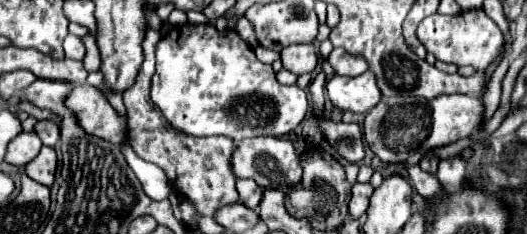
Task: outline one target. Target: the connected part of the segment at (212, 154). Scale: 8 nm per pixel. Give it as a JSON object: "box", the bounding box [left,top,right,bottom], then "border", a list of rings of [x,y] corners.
{"box":[123,29,237,217],"border":[[[149,29],[145,37],[145,61],[141,65],[141,73],[137,75],[137,81],[133,87],[129,87],[123,93],[123,101],[127,107],[127,127],[129,127],[129,145],[131,149],[149,163],[155,163],[161,167],[175,189],[183,199],[189,199],[189,203],[195,207],[197,215],[209,215],[213,217],[217,209],[237,203],[237,175],[231,167],[231,155],[235,151],[235,141],[229,137],[189,137],[177,133],[169,121],[165,121],[163,113],[153,105],[147,93],[147,85],[151,83],[151,77],[155,73],[155,45],[161,41],[161,33],[155,29]]]}

